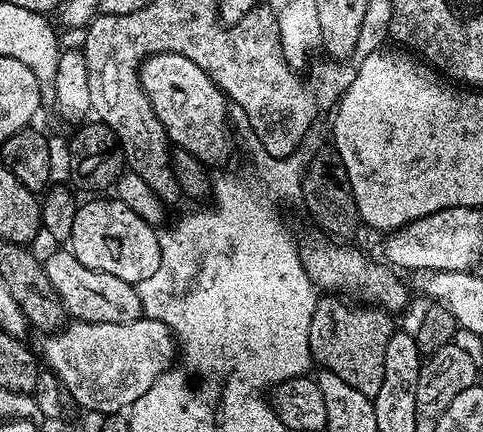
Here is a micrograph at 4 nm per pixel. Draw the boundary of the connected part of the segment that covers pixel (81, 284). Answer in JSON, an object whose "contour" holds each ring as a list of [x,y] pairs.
{"contour":[[[53,249],[43,262],[47,281],[51,283],[66,316],[78,323],[126,323],[142,318],[141,302],[134,284],[111,277],[111,273],[99,273],[99,269],[87,269],[68,249]]]}

